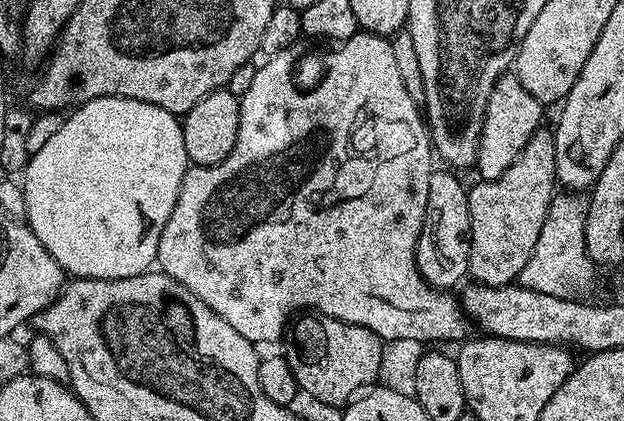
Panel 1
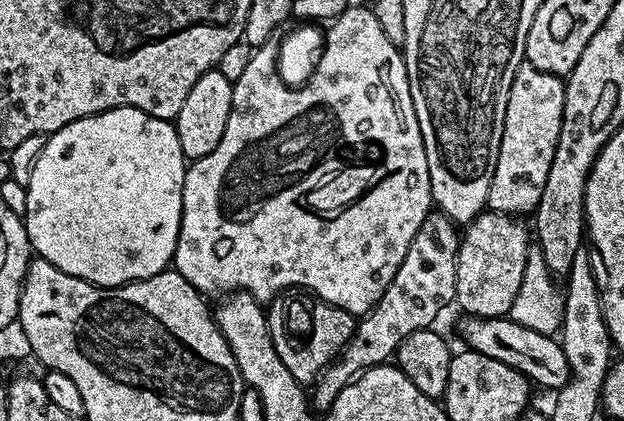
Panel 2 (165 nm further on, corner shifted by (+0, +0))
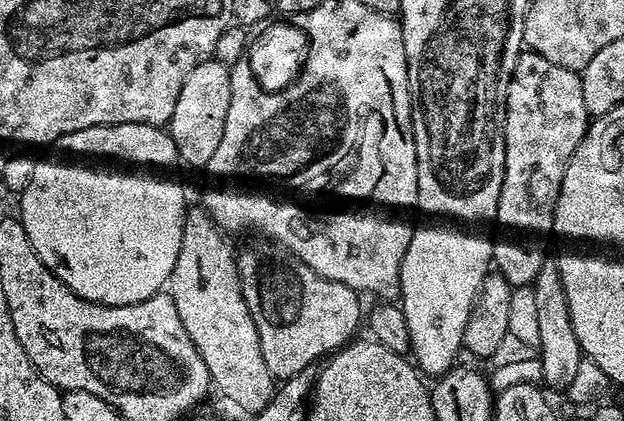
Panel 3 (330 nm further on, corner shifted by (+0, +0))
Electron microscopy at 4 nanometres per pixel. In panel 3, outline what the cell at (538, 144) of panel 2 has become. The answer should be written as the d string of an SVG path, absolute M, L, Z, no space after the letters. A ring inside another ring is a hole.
M531 50L521 51L510 78L504 119L504 177L495 219L509 232L493 243L492 264L513 288L531 286L542 270L546 252L540 232L552 232L566 166L590 123L580 78L581 73L554 66Z

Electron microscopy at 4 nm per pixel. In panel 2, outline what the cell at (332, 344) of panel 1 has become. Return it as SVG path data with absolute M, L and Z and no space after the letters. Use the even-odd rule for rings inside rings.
M289 290L275 296L267 305L266 315L270 334L274 338L274 350L278 350L278 358L286 362L286 370L294 374L299 384L311 385L316 377L323 372L324 367L340 355L340 351L348 345L349 338L356 329L357 317L351 316L346 310L342 310L333 304L318 302L316 297L304 290Z

